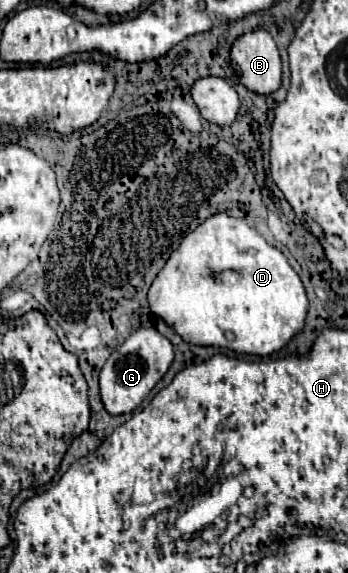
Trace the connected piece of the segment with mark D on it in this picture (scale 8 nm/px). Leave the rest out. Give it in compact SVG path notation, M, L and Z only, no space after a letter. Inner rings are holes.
M226 214L212 216L182 240L180 248L154 278L148 302L150 310L172 326L174 332L188 344L230 348L234 352L258 356L268 356L284 348L294 334L304 330L308 316L304 284L288 264L286 256L278 248L270 246L244 220Z

